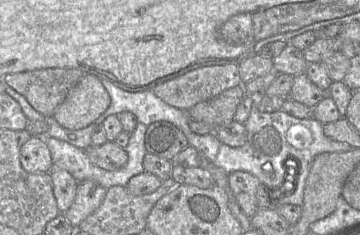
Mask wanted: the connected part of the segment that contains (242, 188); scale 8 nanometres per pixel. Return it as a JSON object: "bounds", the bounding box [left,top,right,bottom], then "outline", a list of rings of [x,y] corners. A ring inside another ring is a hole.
{"bounds":[228,171,261,219],"outline":[[[234,171],[228,174],[228,182],[231,194],[251,219],[258,210],[256,193],[261,184],[259,179],[249,172]]]}

